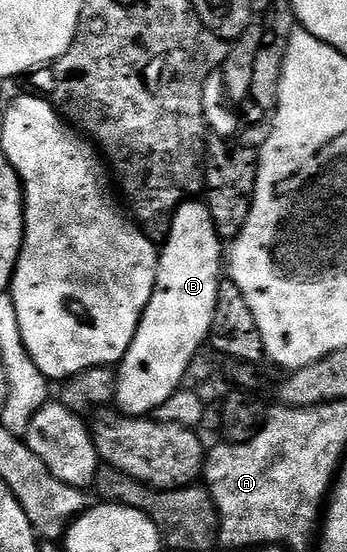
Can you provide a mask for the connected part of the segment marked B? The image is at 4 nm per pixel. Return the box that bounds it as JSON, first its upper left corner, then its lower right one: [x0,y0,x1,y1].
[114,200,222,416]

